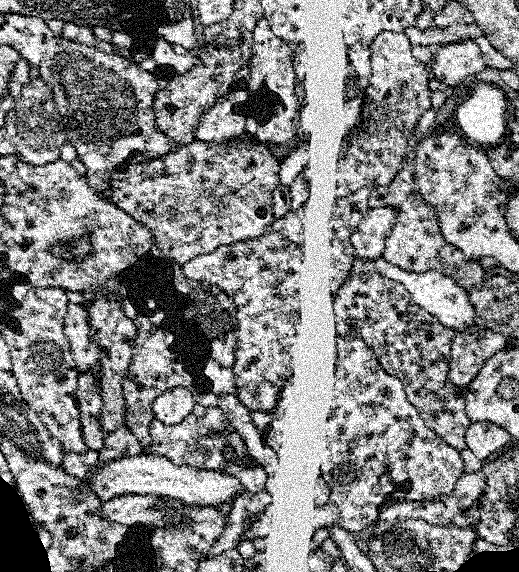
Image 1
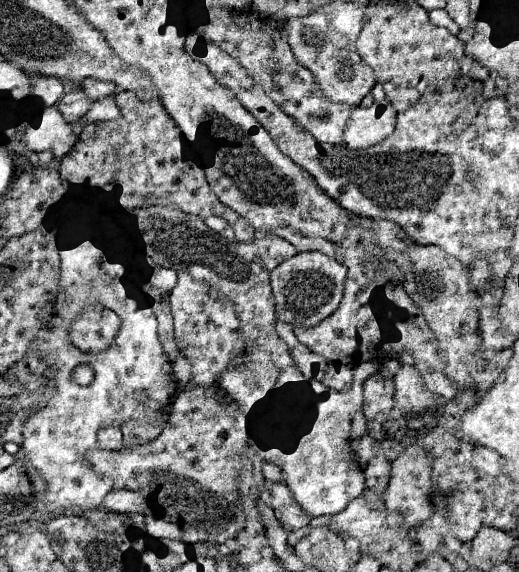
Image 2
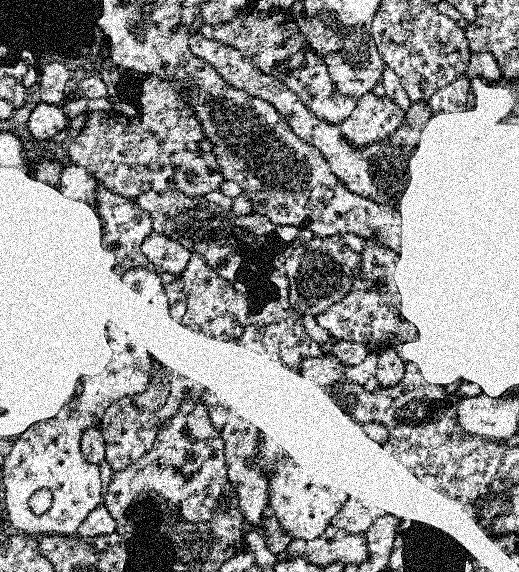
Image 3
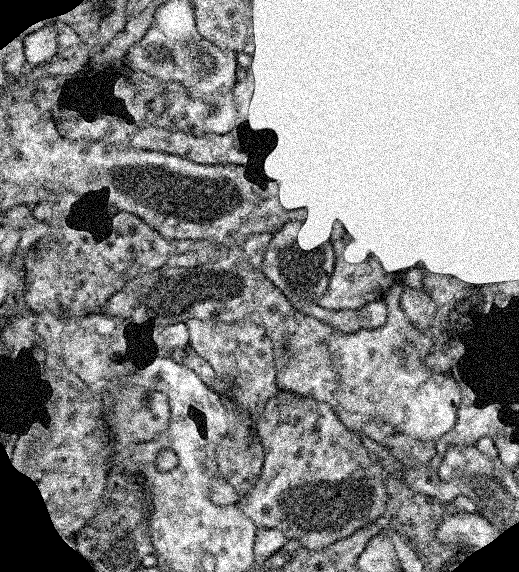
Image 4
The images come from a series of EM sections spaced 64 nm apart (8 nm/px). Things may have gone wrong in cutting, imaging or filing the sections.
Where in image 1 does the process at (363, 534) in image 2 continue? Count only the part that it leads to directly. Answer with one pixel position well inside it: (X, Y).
(365, 426)

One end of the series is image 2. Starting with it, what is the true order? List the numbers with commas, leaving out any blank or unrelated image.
2, 4, 3, 1

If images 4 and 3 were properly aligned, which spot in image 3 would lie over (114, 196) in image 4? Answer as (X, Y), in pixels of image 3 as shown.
(202, 118)

